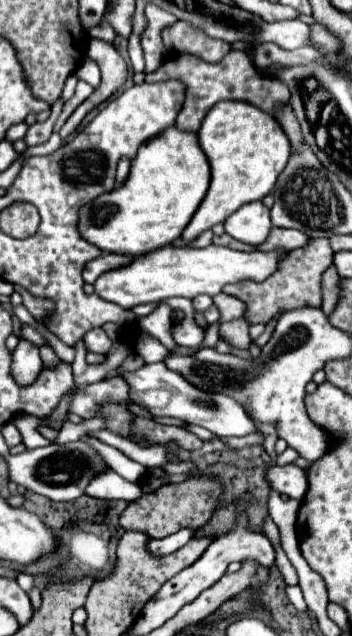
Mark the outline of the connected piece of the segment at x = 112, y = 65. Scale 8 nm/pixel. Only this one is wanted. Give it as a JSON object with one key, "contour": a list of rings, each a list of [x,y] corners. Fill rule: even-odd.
{"contour":[[[92,38],[87,49],[87,57],[99,65],[101,83],[93,91],[93,95],[85,103],[81,103],[75,109],[75,113],[67,119],[67,123],[61,127],[59,135],[63,141],[77,129],[77,125],[83,121],[83,117],[91,109],[95,109],[99,103],[107,101],[119,87],[123,87],[127,79],[127,64],[123,61],[123,57],[117,53],[117,49],[111,47],[109,43]]]}

